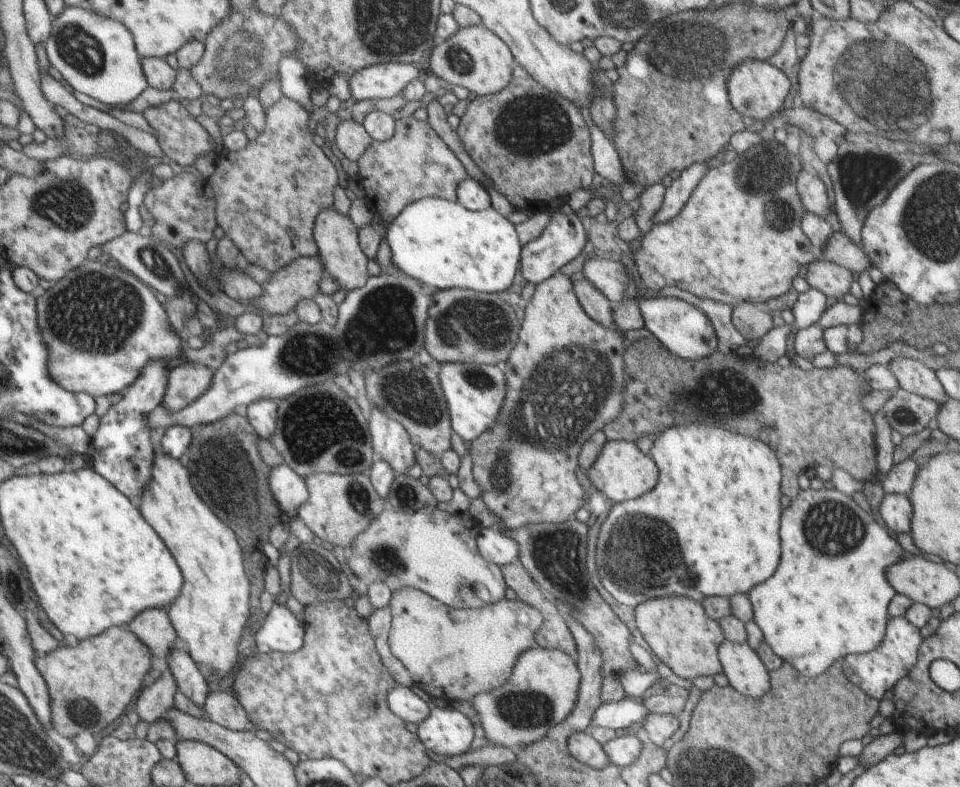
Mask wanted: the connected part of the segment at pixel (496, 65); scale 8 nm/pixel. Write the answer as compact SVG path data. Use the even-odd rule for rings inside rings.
M484 25L459 28L434 48L430 56L430 70L449 86L463 86L472 95L484 96L500 92L510 82L515 67L515 58L510 47L490 32Z

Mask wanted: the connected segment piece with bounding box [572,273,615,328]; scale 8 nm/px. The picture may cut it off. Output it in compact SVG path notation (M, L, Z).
M582 273L572 277L574 292L584 309L584 312L594 322L604 328L610 328L615 323L613 320L613 304L600 292Z

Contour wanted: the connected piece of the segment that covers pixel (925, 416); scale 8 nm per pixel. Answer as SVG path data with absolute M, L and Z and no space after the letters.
M899 388L884 404L883 411L892 430L910 436L933 427L940 407L936 400Z

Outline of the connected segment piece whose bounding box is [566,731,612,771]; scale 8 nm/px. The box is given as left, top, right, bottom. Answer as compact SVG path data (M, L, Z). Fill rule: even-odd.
M589 731L574 732L568 738L566 746L568 746L568 752L587 767L600 771L601 768L612 766L610 758L604 752L603 745Z

